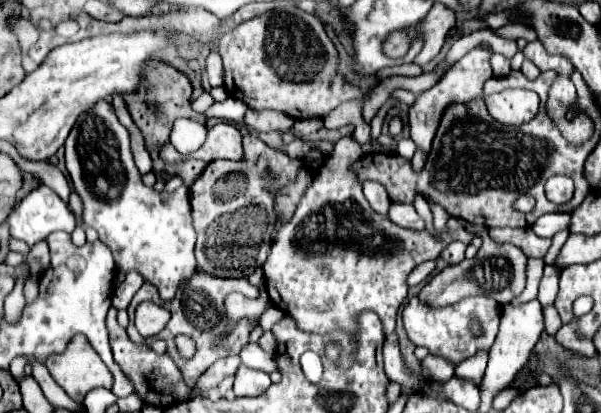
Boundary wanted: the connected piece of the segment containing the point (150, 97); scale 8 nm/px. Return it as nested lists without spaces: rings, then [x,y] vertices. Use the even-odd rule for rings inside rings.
[[[151,63],[141,85],[139,85],[139,91],[135,95],[127,95],[125,97],[125,103],[127,103],[127,109],[135,121],[135,125],[143,131],[145,135],[145,145],[151,153],[151,159],[153,159],[153,171],[155,173],[169,173],[169,175],[179,175],[185,183],[185,187],[191,187],[191,183],[199,177],[199,173],[203,173],[203,169],[207,167],[205,161],[185,161],[185,163],[177,163],[177,165],[165,165],[161,159],[159,159],[159,147],[169,139],[169,131],[171,131],[171,125],[173,125],[173,119],[177,117],[191,117],[191,115],[197,115],[193,109],[191,109],[191,83],[189,79],[185,77],[185,73],[165,65],[165,63]]]

